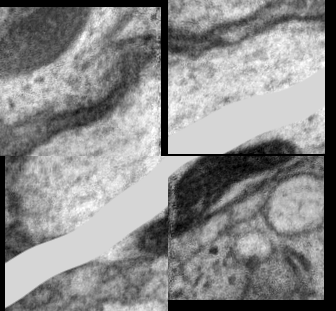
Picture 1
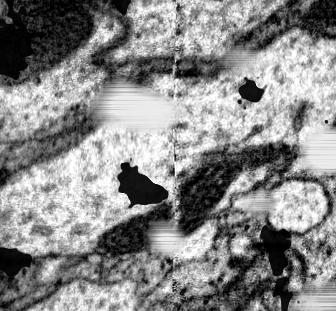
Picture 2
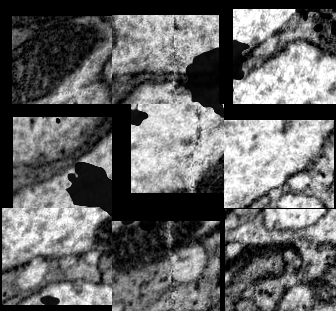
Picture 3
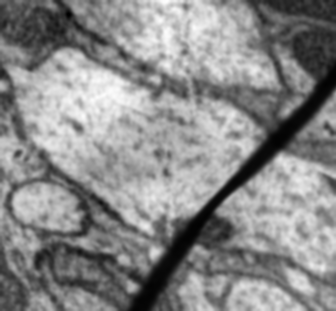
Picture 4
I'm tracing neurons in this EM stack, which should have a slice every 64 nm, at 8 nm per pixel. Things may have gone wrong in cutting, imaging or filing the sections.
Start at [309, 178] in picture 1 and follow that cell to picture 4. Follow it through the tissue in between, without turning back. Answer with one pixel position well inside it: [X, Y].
[47, 205]

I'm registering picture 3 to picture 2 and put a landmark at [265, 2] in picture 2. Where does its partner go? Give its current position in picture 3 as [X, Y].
[275, 16]

